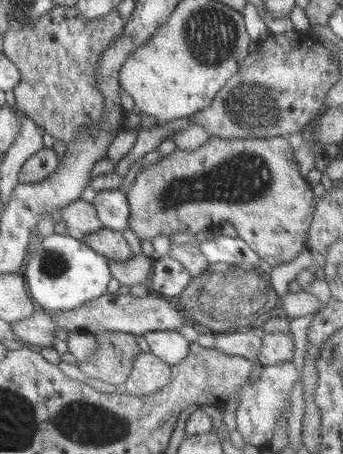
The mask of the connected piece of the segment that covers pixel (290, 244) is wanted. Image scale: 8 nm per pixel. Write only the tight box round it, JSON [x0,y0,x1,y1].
[125,136,316,266]

